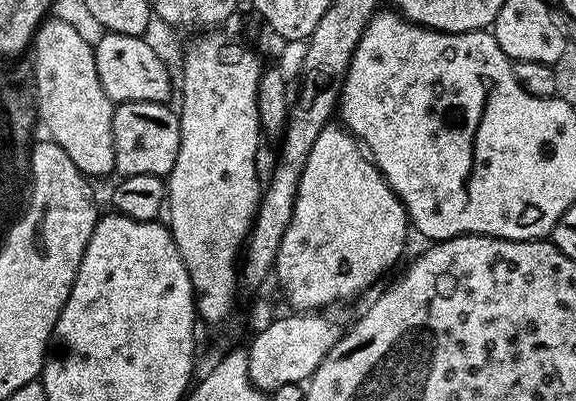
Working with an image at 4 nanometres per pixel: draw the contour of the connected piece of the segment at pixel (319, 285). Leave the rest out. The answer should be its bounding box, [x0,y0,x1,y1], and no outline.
[274,123,410,311]

